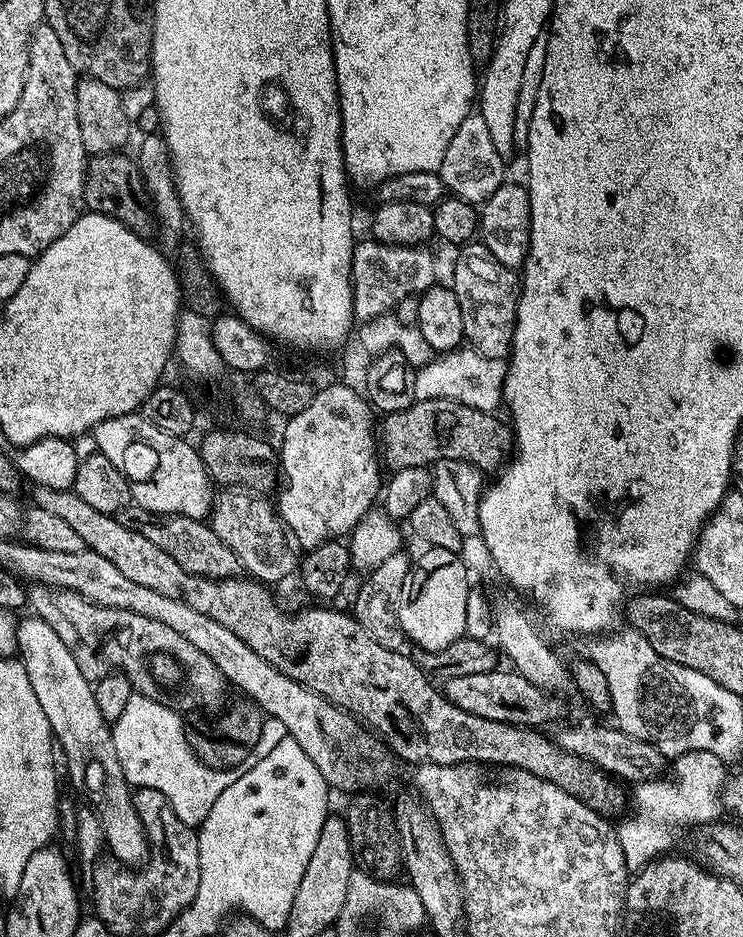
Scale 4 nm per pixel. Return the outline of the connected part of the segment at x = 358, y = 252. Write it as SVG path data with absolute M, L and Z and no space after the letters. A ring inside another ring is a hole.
M374 238L367 239L362 243L359 241L352 252L352 308L355 319L360 322L391 313L398 304L412 295L420 295L436 283L431 249L423 245L386 244Z

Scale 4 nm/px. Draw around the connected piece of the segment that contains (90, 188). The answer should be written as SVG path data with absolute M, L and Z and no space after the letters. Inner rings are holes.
M123 151L102 152L93 155L88 161L86 186L84 187L84 207L89 212L122 222L134 234L148 238L157 231L156 213L152 211L152 199L144 185L140 165L131 155L124 156Z

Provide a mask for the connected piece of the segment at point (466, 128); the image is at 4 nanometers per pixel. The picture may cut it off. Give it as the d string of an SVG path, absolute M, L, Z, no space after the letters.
M470 114L462 126L458 126L454 138L450 138L450 146L446 146L446 154L442 154L438 171L445 189L455 199L479 206L486 198L490 198L490 194L494 194L494 190L498 190L498 186L505 184L504 164L505 157L500 156L494 146L485 119L479 114Z

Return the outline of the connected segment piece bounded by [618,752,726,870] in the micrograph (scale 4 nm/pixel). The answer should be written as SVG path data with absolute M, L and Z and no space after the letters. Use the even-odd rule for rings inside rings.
M687 752L675 757L673 764L676 765L669 780L653 778L635 785L636 793L633 791L630 796L633 816L625 815L619 821L620 845L629 869L639 870L657 859L658 854L667 853L664 851L679 838L683 828L695 829L721 819L720 790L726 779L725 761L714 754Z

